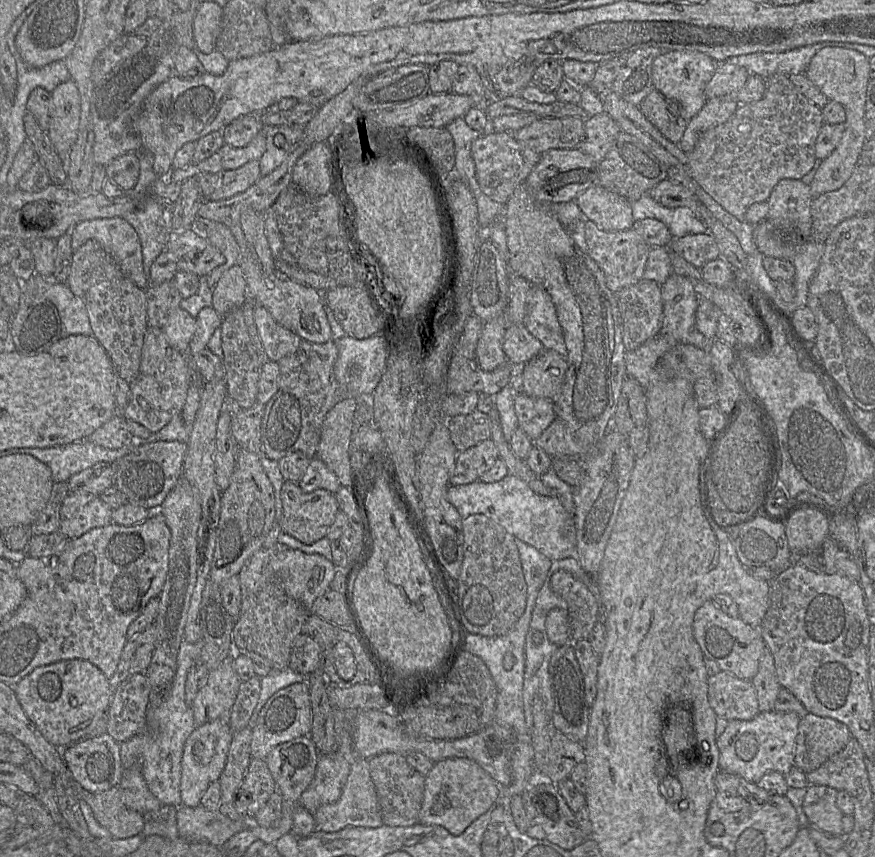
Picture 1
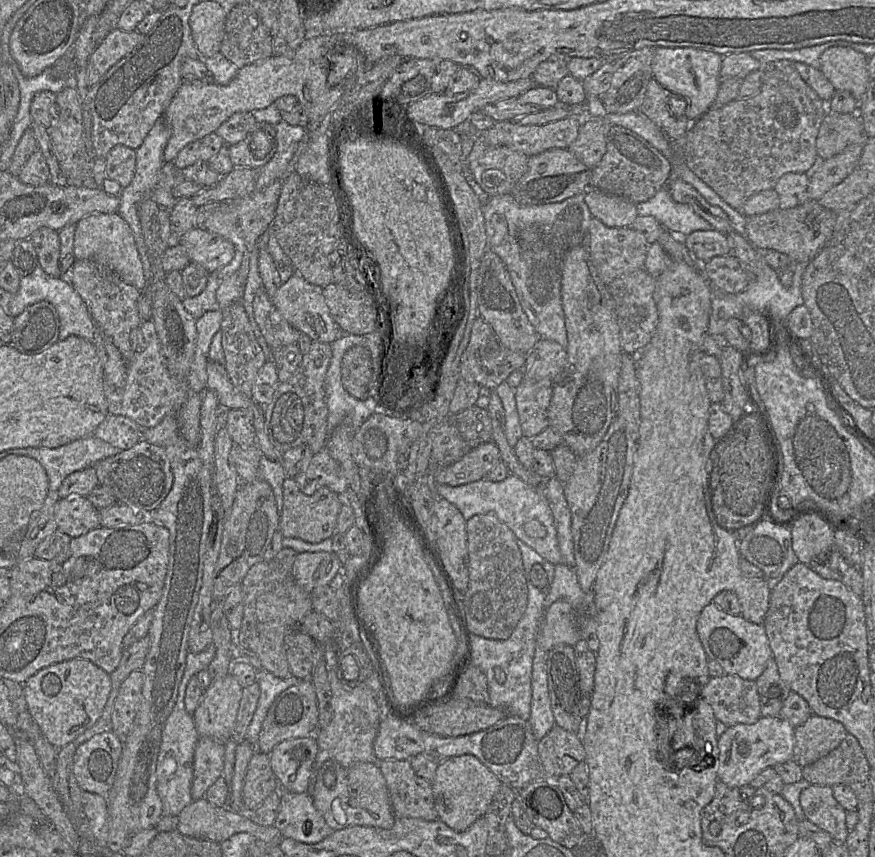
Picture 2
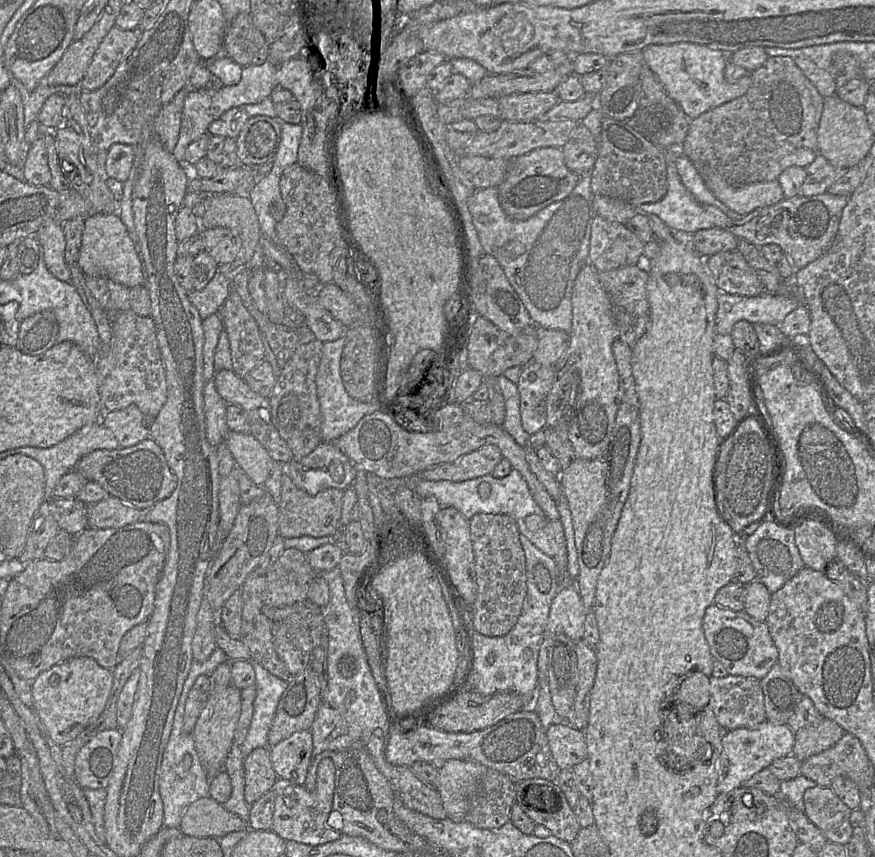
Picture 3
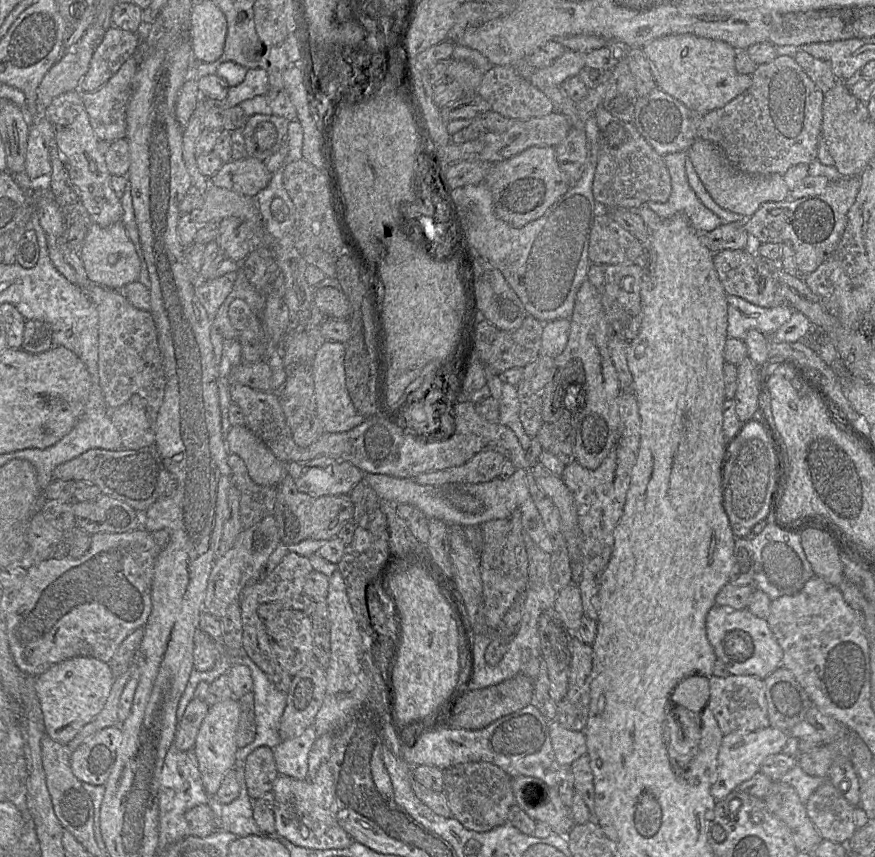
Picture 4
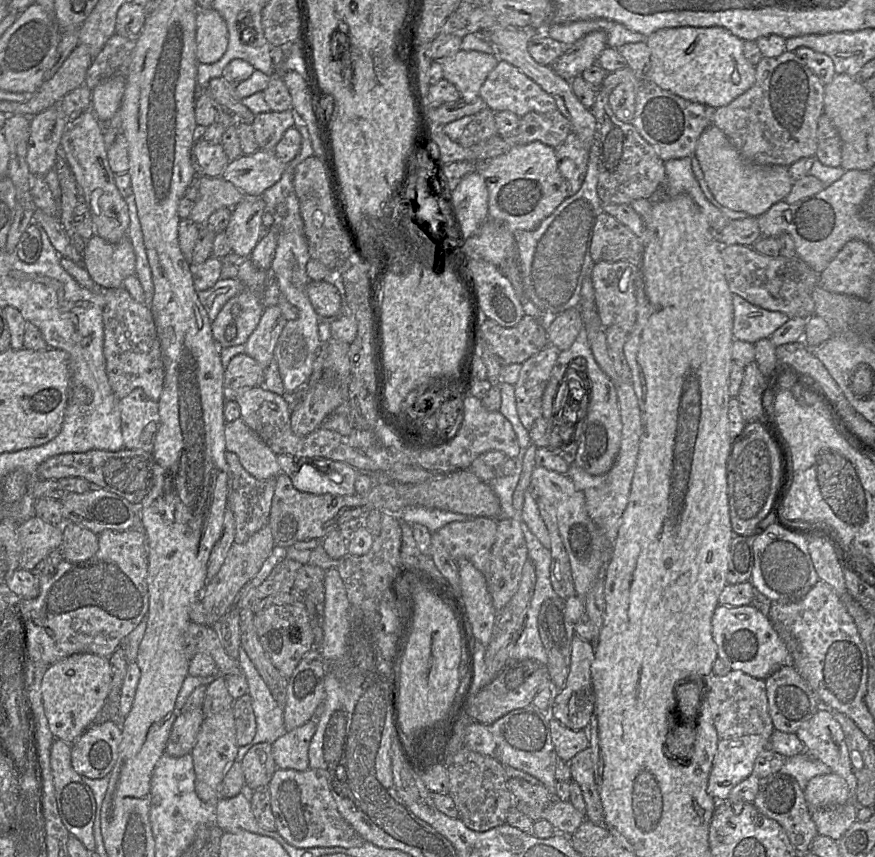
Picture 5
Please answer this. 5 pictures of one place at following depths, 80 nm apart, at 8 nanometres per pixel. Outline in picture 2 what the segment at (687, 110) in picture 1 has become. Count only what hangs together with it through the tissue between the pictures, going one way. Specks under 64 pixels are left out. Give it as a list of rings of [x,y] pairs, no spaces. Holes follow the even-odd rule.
[[[656,47],[652,59],[655,80],[672,94],[682,96],[686,102],[684,115],[696,121],[713,104],[720,86],[720,68],[723,57],[715,52],[691,47]]]

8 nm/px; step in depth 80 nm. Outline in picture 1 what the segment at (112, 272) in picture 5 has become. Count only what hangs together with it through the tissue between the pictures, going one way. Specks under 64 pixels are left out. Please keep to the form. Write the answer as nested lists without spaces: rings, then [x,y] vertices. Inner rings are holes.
[[[121,216],[81,221],[73,226],[69,232],[71,234],[71,248],[73,252],[88,240],[96,241],[114,258],[127,278],[139,288],[146,289],[148,278],[144,273],[142,248],[138,235],[135,229]]]

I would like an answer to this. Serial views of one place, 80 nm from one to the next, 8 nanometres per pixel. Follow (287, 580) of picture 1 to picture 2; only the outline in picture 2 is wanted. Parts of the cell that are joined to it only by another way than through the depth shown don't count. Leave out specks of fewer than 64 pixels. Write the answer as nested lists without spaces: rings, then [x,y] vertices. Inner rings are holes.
[[[334,552],[297,553],[292,566],[296,583],[308,592],[318,586],[329,585],[340,571],[342,564]]]

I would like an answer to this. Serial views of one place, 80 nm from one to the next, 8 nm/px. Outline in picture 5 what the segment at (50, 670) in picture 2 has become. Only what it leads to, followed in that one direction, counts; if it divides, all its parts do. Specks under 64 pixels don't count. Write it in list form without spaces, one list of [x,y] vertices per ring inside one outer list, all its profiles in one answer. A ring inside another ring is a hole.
[[[73,654],[51,664],[41,682],[41,696],[49,728],[55,738],[74,743],[95,721],[105,704],[111,683],[109,659]]]

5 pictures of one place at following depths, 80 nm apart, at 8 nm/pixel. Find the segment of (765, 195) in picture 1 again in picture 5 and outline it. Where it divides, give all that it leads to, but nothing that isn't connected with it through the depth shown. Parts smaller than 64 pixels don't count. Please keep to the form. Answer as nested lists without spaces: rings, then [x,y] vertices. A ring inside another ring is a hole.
[[[784,51],[773,58],[763,57],[756,65],[754,85],[726,106],[715,110],[712,125],[718,127],[748,162],[758,165],[782,165],[789,167],[796,161],[815,157],[818,147],[818,120],[824,112],[825,85],[796,56]]]

